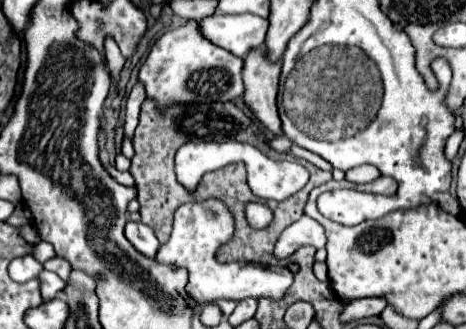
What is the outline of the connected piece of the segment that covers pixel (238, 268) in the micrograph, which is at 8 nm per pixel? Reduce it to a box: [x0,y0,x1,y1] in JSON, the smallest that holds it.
[155,199,293,305]

